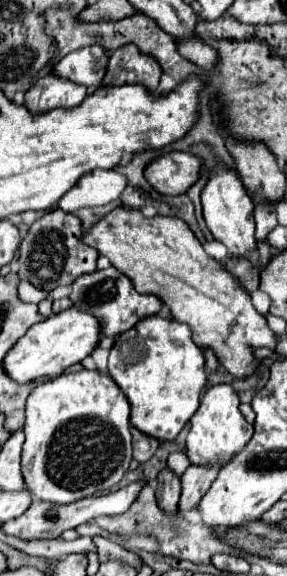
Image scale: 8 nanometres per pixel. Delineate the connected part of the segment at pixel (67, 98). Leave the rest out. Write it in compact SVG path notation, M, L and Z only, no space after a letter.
M47 74L39 78L25 92L25 106L33 114L41 114L55 106L63 106L63 108L77 106L79 102L83 102L85 96L87 96L87 86L69 82L67 78L61 78L55 74Z

